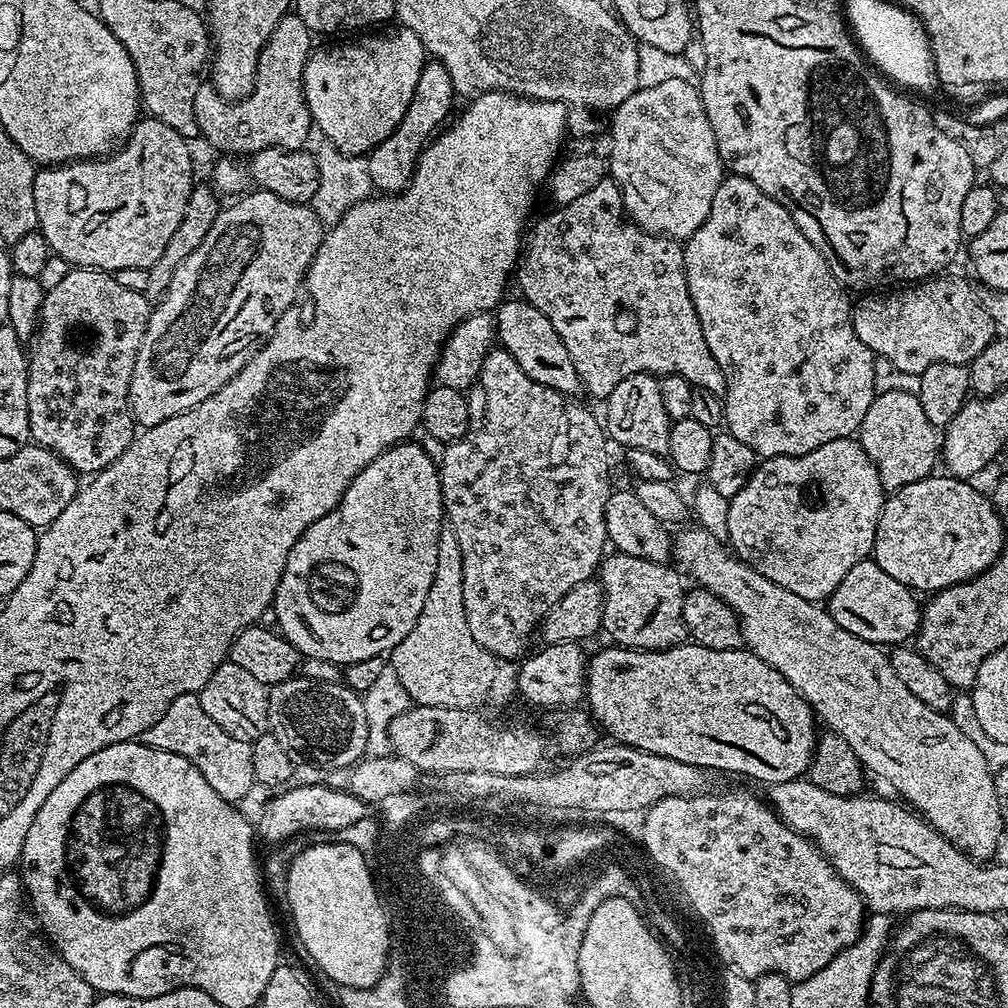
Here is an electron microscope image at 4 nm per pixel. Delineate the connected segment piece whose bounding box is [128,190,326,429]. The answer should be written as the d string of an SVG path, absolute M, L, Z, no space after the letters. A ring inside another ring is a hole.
M259 190L249 191L229 204L210 226L202 246L174 270L168 292L149 311L148 329L128 391L128 408L141 429L158 426L206 402L247 366L254 348L248 340L271 336L282 313L297 303L296 295L301 295L310 262L324 241L325 225L308 204L295 204Z

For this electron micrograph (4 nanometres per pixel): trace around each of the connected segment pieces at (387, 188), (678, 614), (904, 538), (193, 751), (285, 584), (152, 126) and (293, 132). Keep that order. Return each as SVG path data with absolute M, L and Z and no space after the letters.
M429 59L422 74L418 76L418 86L414 86L414 98L410 98L410 106L406 110L403 122L377 148L367 153L373 189L384 194L398 194L407 186L421 150L433 133L453 115L452 103L455 100L458 100L458 93L446 66L442 66L442 62L436 59Z
M616 552L605 555L600 561L598 579L604 585L602 628L605 633L608 631L613 645L661 652L689 639L682 614L686 587L672 566Z
M933 474L891 493L885 499L884 509L878 518L871 559L882 566L890 578L898 578L898 582L920 594L940 592L950 585L966 582L989 568L1005 548L1006 528L1000 523L991 499L985 493L983 496L972 484L975 483L958 476Z
M195 692L182 694L170 702L166 714L154 722L142 737L146 746L154 746L158 750L166 750L170 754L178 754L186 758L214 786L214 791L222 794L222 798L238 802L248 790L254 787L254 758L252 746L247 740L239 740L222 730L218 723L202 710L202 702Z
M412 443L395 444L392 448L386 449L381 456L374 458L374 462L370 462L370 466L366 466L350 482L346 494L342 494L340 505L330 514L318 518L318 522L314 522L302 533L298 542L294 542L286 558L286 570L278 582L274 613L276 612L276 620L280 623L278 625L280 635L285 636L297 648L301 657L313 656L341 666L362 662L362 658L374 658L391 653L392 648L398 646L398 642L402 642L402 638L406 638L410 630L414 630L414 622L418 622L418 614L422 614L426 594L430 594L430 582L434 582L434 570L438 562L440 526L445 523L446 517L437 461L432 460L430 454L426 454L426 450L419 443Z
M151 118L137 119L135 128L123 141L122 146L103 158L90 160L78 160L71 164L58 164L44 166L37 171L34 178L34 210L38 210L38 231L44 235L48 247L53 253L66 258L69 265L77 268L99 268L102 272L116 273L118 270L126 270L126 266L138 266L139 268L151 268L158 258L162 258L162 250L174 238L174 230L182 222L182 214L186 214L186 202L190 202L190 194L194 187L192 180L192 152L188 149L189 141L178 130L170 130L166 122L158 122Z
M289 14L281 18L278 22L278 26L274 26L274 34L270 34L270 38L266 42L266 46L260 51L260 57L258 58L258 70L256 71L256 81L254 82L254 90L250 95L244 97L242 100L237 100L235 102L230 100L223 100L220 95L215 92L215 90L201 90L198 94L194 94L194 118L196 119L196 124L200 127L200 136L203 139L208 139L214 147L217 148L217 153L220 154L244 154L240 152L245 152L245 154L251 154L257 152L258 150L266 150L267 148L285 148L288 152L298 152L305 147L304 144L308 140L308 135L313 135L314 125L312 122L312 115L308 109L308 103L304 97L304 71L306 70L306 62L309 56L312 55L314 51L314 34L306 26L306 22L302 22L302 18L295 14Z

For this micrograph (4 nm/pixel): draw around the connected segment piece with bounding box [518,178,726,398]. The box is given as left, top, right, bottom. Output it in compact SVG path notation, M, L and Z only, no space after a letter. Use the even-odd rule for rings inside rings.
M605 178L580 198L555 210L537 224L535 221L527 233L526 247L518 264L519 295L550 318L550 326L562 338L562 346L570 350L570 362L578 370L583 391L607 398L622 378L651 372L657 378L678 374L689 380L693 388L723 393L726 377L718 362L714 362L710 346L706 346L706 334L702 334L702 322L698 322L686 286L681 241L656 236L633 224L624 211L620 187L611 178Z

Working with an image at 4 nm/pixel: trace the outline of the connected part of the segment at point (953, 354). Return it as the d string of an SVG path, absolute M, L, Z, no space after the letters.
M937 274L927 280L913 283L911 286L900 286L889 296L884 294L864 294L852 306L852 325L854 334L879 359L894 362L898 370L925 372L934 362L954 362L967 365L978 353L993 340L998 329L995 322L986 314L983 303L972 293L967 282L960 276Z

